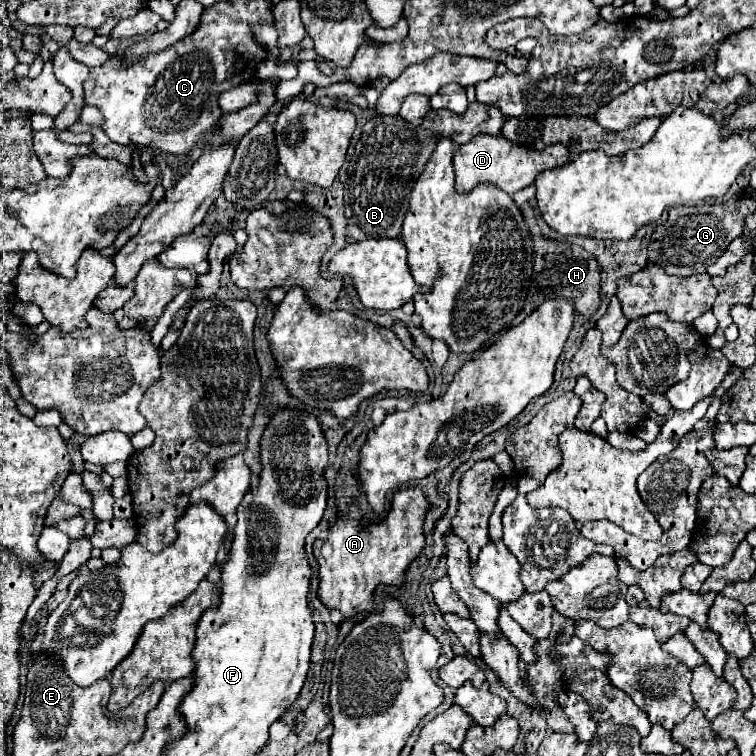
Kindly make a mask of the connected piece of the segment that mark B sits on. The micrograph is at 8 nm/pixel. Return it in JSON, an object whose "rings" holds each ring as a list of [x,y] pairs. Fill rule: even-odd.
{"rings":[[[472,101],[464,115],[448,109],[430,109],[418,127],[398,115],[372,117],[362,127],[362,135],[340,175],[340,181],[344,183],[348,237],[352,241],[370,237],[398,237],[402,231],[404,209],[408,209],[410,191],[436,147],[436,135],[450,137],[454,143],[468,143],[478,133],[500,135],[504,121],[506,117],[498,107],[484,105],[480,101]]]}

